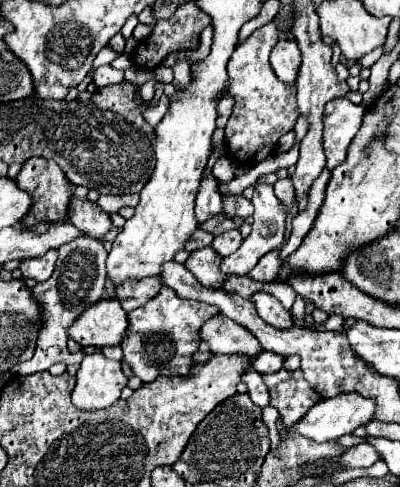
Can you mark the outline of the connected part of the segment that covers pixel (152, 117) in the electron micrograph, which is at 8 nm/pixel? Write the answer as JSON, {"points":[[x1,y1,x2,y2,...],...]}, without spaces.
{"points":[[163,94,160,97,159,103,155,108,147,108,143,110,144,119,150,124,150,126,155,129,158,123,161,121,162,117,168,111,168,97]]}

